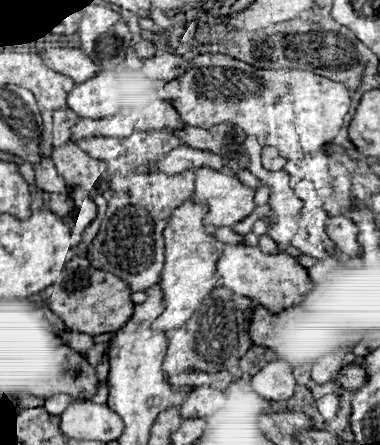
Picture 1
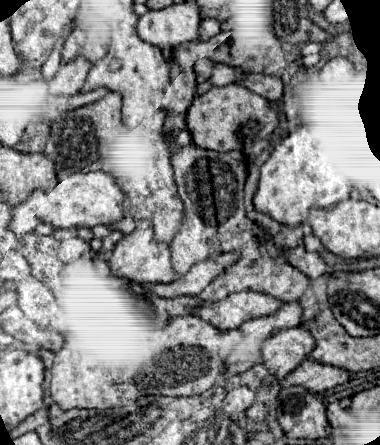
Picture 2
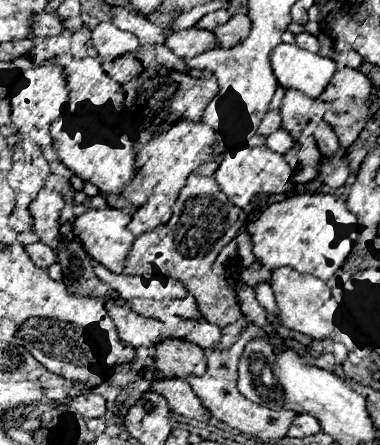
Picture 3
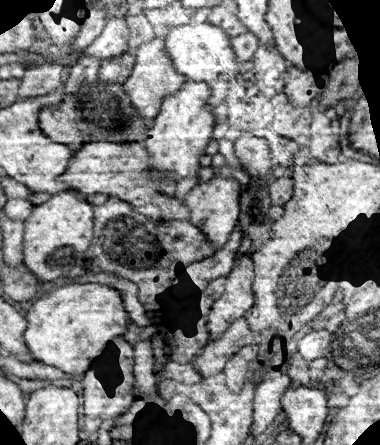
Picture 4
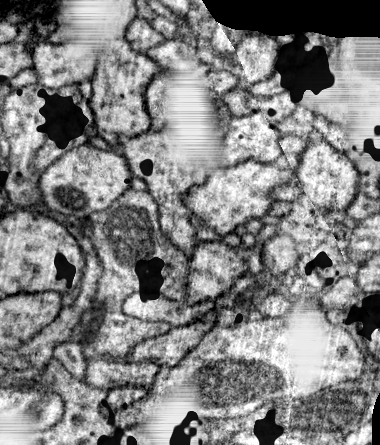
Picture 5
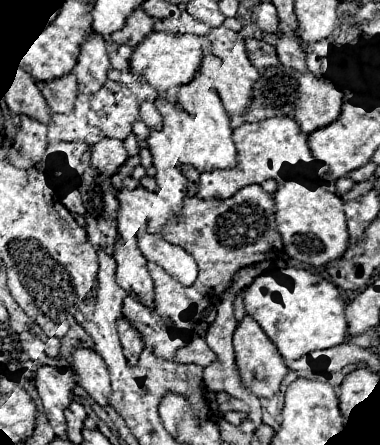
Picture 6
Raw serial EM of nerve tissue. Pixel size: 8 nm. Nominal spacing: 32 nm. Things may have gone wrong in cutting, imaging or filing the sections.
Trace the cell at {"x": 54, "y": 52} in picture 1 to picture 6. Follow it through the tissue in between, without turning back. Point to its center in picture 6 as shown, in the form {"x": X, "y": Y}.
{"x": 93, "y": 370}

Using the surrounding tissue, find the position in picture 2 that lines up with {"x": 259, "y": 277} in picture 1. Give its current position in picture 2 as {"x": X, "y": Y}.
{"x": 78, "y": 197}

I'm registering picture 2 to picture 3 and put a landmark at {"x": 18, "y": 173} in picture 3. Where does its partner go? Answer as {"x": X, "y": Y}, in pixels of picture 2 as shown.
{"x": 37, "y": 264}

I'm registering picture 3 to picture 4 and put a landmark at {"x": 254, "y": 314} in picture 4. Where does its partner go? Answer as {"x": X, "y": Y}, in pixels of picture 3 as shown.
{"x": 125, "y": 349}

